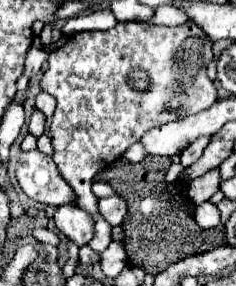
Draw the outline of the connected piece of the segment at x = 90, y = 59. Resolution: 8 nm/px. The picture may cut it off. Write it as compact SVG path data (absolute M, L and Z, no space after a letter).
M119 23L117 27L107 29L107 31L81 31L81 33L75 33L75 35L69 37L69 41L67 41L61 49L47 53L49 69L47 69L47 71L43 73L43 77L41 77L41 89L47 91L47 93L51 93L51 95L57 99L57 109L55 109L55 113L53 113L53 117L51 117L51 127L49 127L49 129L51 129L51 143L53 143L53 149L55 149L53 161L55 161L55 165L57 165L61 177L63 177L63 179L75 189L75 193L79 195L79 205L81 205L81 209L89 211L89 215L93 215L93 219L95 219L95 231L97 231L97 233L95 233L95 237L89 241L89 245L91 245L91 249L93 249L95 253L103 253L103 251L107 249L107 245L111 243L111 225L109 225L105 219L101 219L101 215L99 215L99 211L97 211L97 197L91 193L93 177L95 177L105 165L117 161L129 145L133 145L133 143L137 143L137 141L141 139L141 135L143 135L145 131L149 131L149 129L153 129L153 127L157 127L157 125L165 125L165 123L171 123L171 121L179 121L179 119L183 119L183 117L187 117L187 115L195 115L195 113L199 113L199 111L203 111L203 109L209 109L209 107L217 101L217 89L215 89L213 81L207 77L207 67L209 67L209 63L211 63L211 45L213 45L211 39L209 39L209 37L203 33L203 29L201 29L199 25L195 25L195 23L185 23L185 25L177 25L177 27L147 25L147 23L123 23L123 25Z

